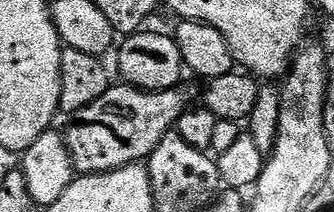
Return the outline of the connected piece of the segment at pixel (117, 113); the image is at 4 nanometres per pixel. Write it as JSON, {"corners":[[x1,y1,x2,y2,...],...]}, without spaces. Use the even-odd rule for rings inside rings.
{"corners":[[124,83,110,84,109,89,95,103,83,107,78,113,72,114,69,129,64,130,65,142,73,160,73,168,78,174,110,173,128,165,144,162,155,151,157,144,170,136,177,120,190,108,189,93,185,87,163,89,160,91,146,91,134,89,132,85]]}

